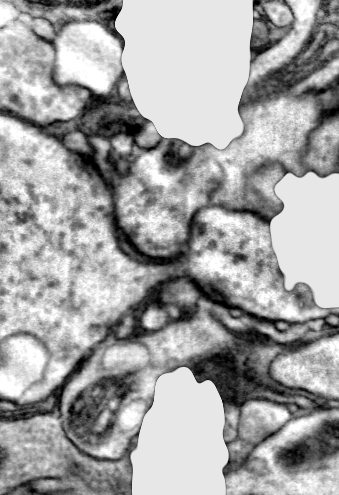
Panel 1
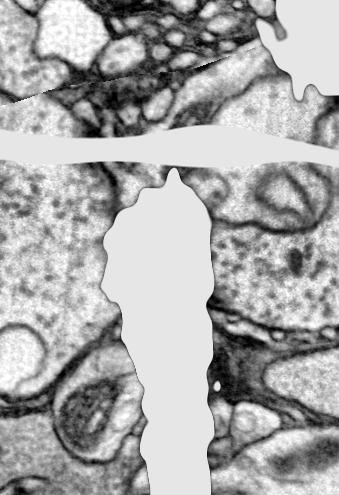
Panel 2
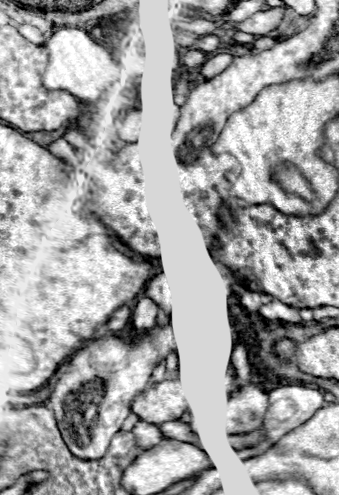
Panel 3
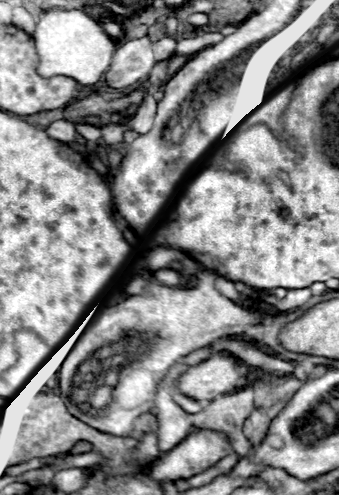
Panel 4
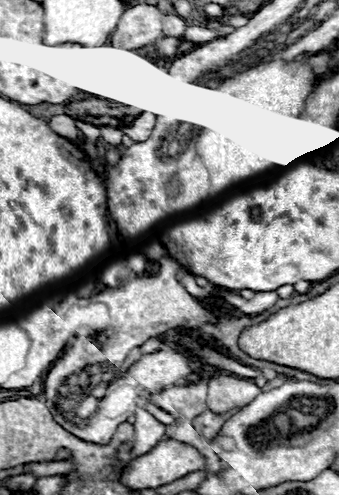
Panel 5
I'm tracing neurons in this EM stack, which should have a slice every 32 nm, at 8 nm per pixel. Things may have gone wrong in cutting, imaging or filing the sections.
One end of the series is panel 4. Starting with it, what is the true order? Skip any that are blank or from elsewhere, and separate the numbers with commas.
4, 5, 1, 2, 3

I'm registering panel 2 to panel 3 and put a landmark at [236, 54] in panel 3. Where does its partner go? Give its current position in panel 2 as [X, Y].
[200, 53]

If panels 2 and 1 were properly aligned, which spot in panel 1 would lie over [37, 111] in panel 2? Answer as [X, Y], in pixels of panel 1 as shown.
[29, 144]

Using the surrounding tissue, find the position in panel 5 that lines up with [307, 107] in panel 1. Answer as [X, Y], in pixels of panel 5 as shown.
[304, 69]

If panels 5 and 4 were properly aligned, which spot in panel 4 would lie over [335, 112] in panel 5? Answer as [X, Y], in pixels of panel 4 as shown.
[320, 103]

